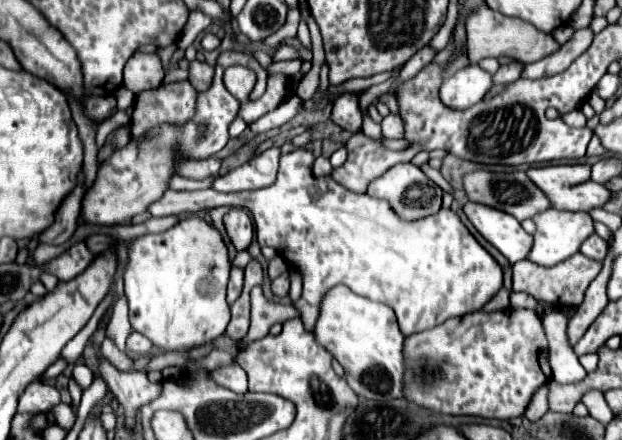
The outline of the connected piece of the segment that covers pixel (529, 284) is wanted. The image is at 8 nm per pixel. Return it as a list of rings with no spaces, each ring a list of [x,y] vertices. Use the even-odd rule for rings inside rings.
[[[581,252],[573,254],[571,258],[559,262],[557,266],[545,268],[531,260],[521,260],[513,264],[513,292],[527,292],[533,298],[541,296],[541,300],[551,300],[553,306],[561,308],[561,304],[573,304],[579,306],[579,302],[585,296],[587,286],[595,280],[595,276],[601,272],[601,262],[591,260],[583,256]]]

